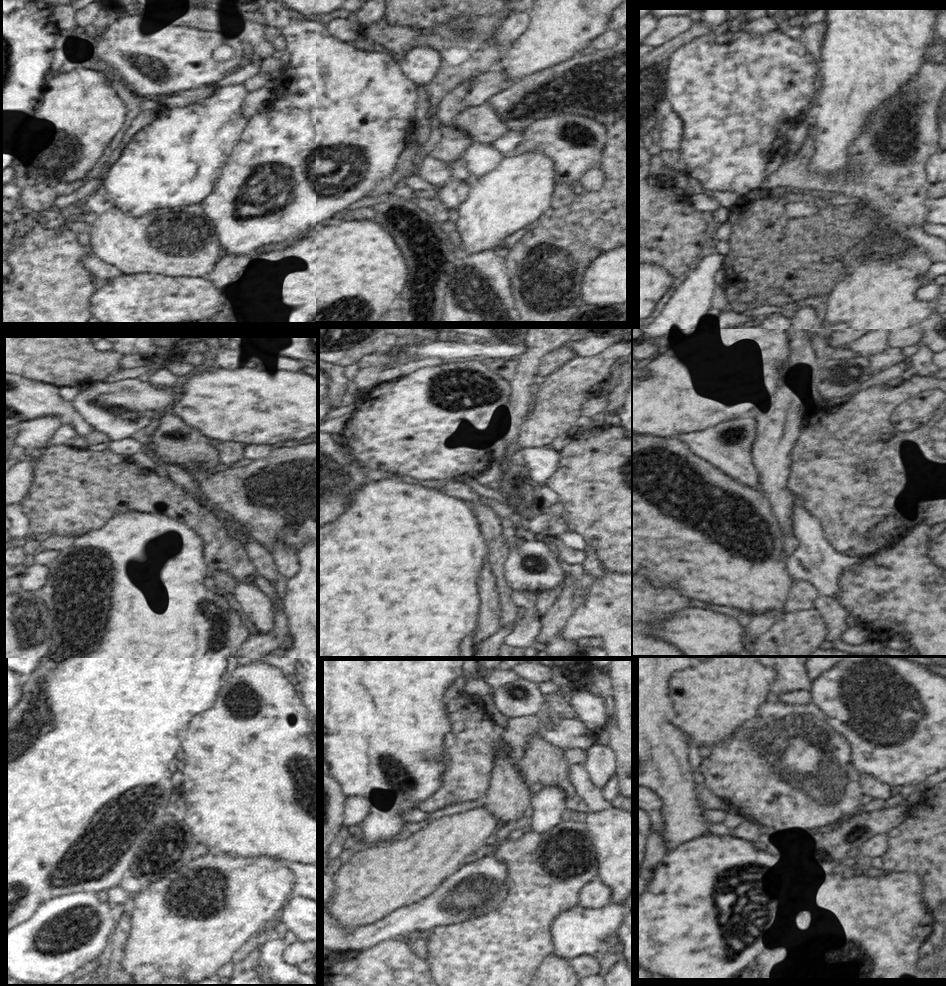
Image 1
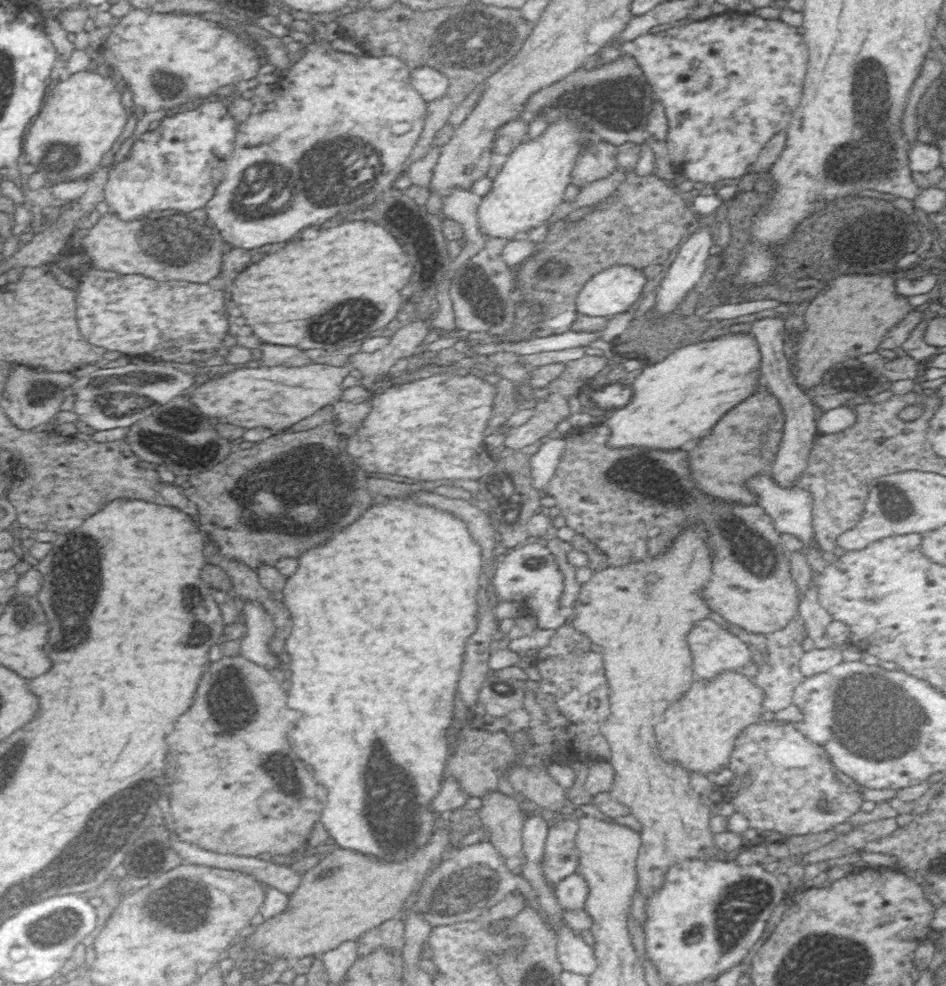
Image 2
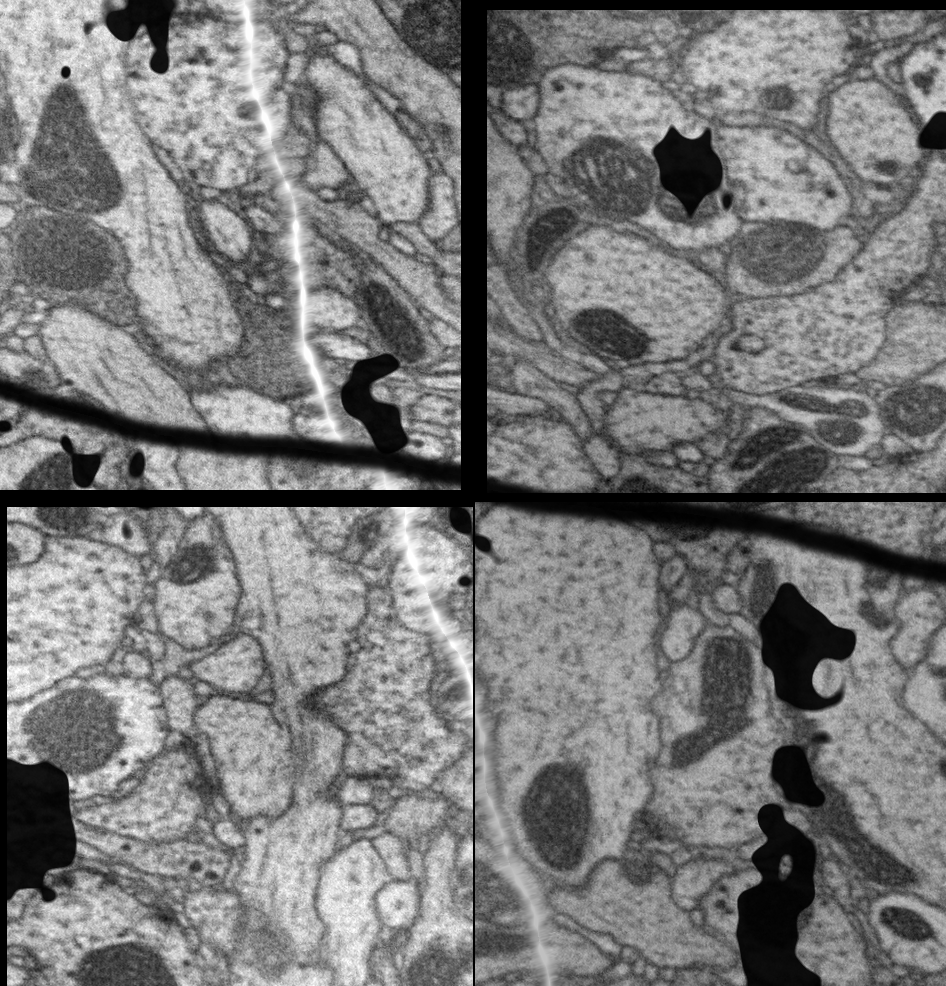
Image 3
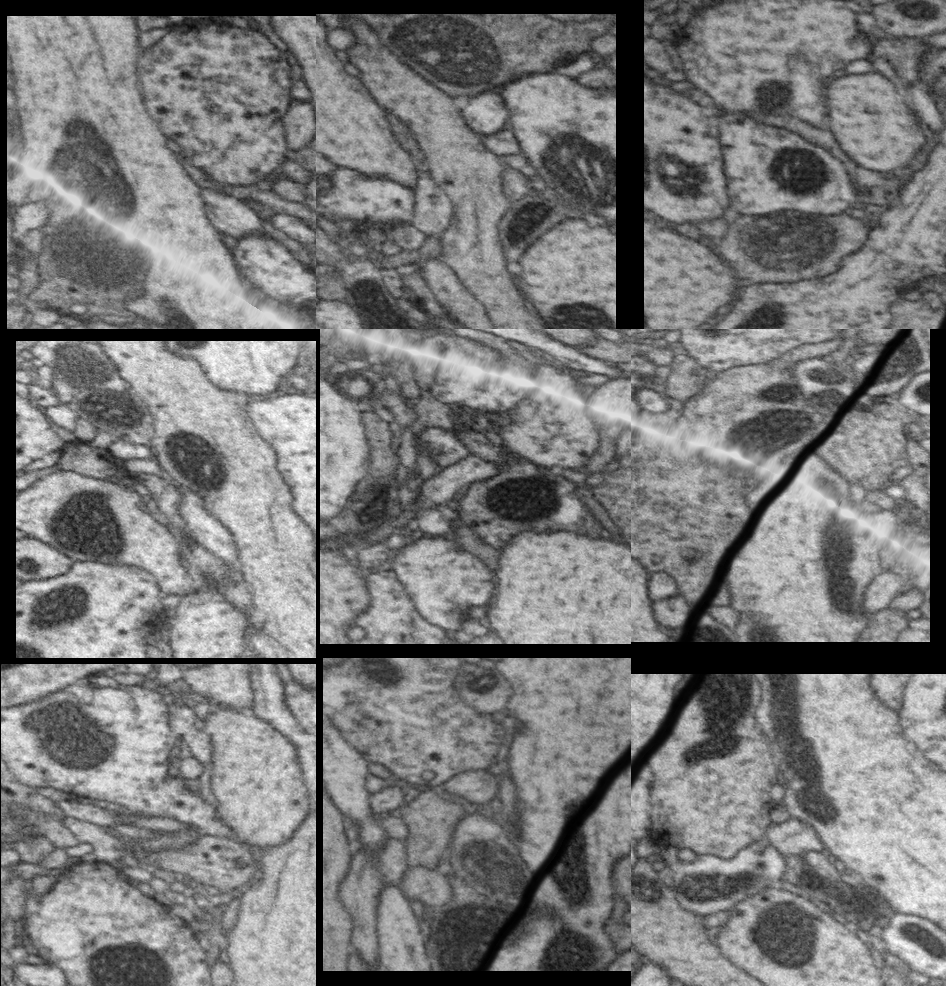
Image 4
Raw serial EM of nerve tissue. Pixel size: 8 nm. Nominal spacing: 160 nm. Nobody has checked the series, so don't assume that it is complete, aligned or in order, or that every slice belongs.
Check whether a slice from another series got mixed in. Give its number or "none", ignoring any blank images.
none

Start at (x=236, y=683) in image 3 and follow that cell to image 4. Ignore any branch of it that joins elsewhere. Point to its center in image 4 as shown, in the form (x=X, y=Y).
(x=228, y=681)

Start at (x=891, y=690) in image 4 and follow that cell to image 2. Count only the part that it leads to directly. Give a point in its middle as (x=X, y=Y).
(x=21, y=632)

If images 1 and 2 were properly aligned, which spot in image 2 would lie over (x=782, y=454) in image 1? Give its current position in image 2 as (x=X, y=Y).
(x=780, y=457)

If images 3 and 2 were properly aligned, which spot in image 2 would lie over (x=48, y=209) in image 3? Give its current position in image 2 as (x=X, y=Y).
(x=884, y=194)

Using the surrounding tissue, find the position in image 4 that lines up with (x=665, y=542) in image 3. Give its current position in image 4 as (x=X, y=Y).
(x=664, y=567)

